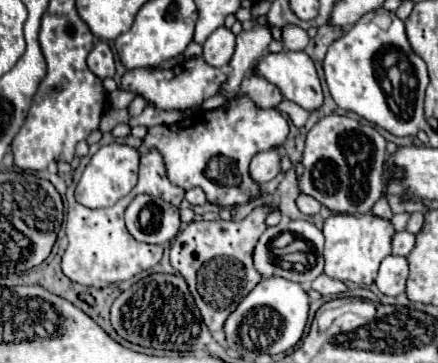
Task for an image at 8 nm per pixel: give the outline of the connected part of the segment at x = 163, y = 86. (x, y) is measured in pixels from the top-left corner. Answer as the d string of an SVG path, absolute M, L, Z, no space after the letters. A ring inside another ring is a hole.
M202 57L188 59L174 69L132 69L122 75L120 87L124 91L136 91L144 95L148 103L152 103L158 109L172 111L172 109L188 109L202 105L208 97L214 97L220 93L220 87L224 85L226 75L212 65L206 65Z

